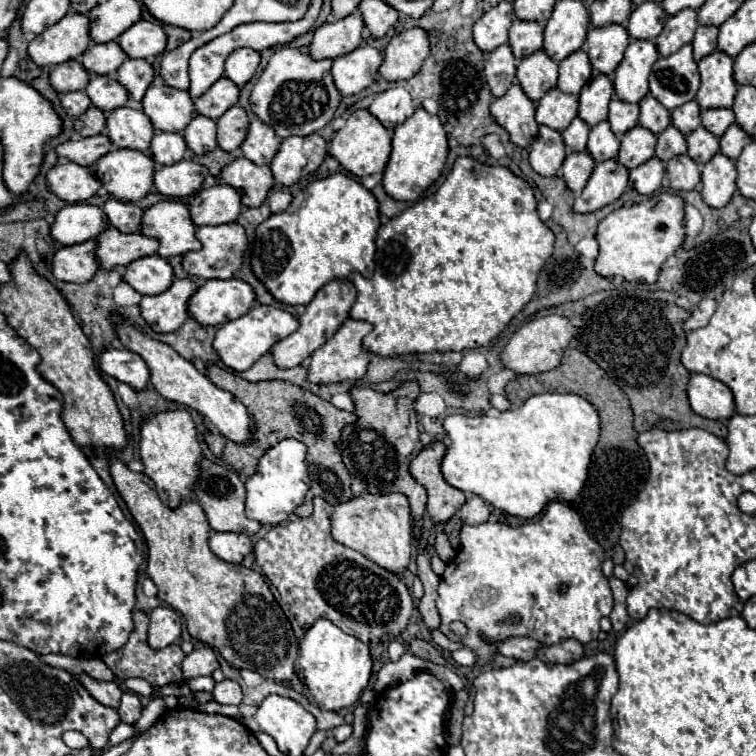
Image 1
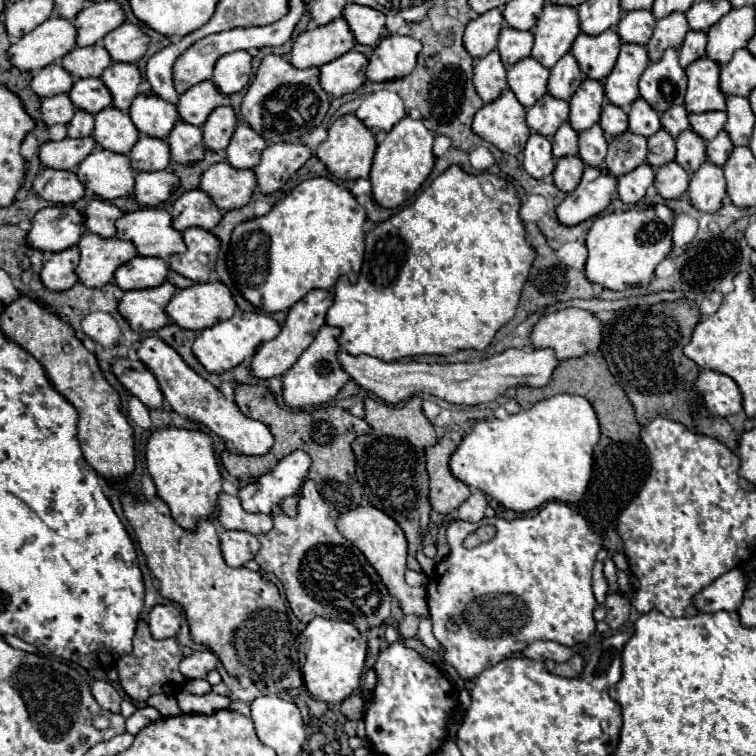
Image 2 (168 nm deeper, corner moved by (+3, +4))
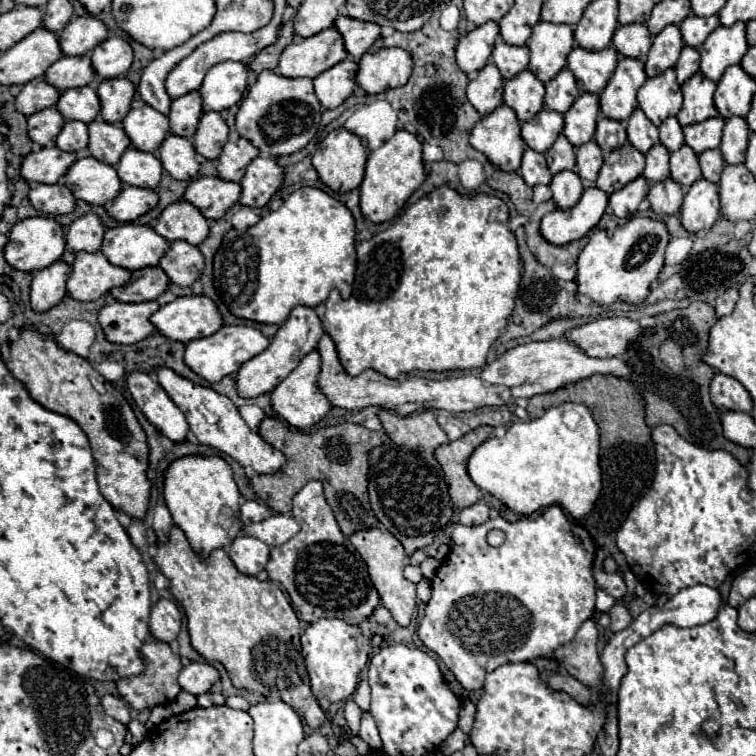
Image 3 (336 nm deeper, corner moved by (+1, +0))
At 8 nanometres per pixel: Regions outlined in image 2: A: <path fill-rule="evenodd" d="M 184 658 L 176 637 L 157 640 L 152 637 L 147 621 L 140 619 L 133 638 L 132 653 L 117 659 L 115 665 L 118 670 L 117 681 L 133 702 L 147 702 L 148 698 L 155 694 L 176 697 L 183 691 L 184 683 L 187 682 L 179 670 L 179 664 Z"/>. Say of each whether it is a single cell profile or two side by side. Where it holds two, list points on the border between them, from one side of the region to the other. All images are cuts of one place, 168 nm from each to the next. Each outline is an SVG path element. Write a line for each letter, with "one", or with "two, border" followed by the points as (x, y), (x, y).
A: one

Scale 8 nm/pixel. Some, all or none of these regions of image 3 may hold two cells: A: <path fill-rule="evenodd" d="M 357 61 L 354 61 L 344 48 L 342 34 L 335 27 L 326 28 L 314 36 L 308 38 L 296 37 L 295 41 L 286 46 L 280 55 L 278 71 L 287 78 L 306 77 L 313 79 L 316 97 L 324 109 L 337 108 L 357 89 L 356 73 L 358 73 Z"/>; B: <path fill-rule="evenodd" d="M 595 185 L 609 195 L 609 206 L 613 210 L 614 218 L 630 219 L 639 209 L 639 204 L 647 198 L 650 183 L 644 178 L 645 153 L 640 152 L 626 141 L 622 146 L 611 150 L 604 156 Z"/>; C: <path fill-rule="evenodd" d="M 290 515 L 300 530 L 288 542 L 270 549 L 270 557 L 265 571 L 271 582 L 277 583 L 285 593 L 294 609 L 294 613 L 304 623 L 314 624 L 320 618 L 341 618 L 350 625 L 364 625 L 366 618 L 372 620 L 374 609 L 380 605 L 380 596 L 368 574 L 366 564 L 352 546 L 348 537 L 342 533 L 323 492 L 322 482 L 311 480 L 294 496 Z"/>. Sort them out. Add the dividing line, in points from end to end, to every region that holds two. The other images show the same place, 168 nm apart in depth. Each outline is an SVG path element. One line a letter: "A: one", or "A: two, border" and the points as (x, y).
A: two, border (350, 56), (338, 61), (312, 78)
B: two, border (642, 175), (638, 175), (632, 181), (609, 195)
C: one

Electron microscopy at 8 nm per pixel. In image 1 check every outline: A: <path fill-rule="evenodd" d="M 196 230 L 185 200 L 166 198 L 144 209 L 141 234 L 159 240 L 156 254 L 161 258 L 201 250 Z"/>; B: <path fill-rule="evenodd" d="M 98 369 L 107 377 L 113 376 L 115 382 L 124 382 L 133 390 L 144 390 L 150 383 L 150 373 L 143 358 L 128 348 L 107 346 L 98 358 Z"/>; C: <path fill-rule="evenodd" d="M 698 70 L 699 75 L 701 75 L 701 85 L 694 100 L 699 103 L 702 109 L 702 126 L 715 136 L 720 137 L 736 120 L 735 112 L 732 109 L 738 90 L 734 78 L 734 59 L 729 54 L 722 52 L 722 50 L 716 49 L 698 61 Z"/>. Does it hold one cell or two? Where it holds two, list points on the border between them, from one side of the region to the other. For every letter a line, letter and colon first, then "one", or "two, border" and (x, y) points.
A: one
B: one
C: two, border (731, 108), (709, 107), (702, 110)

